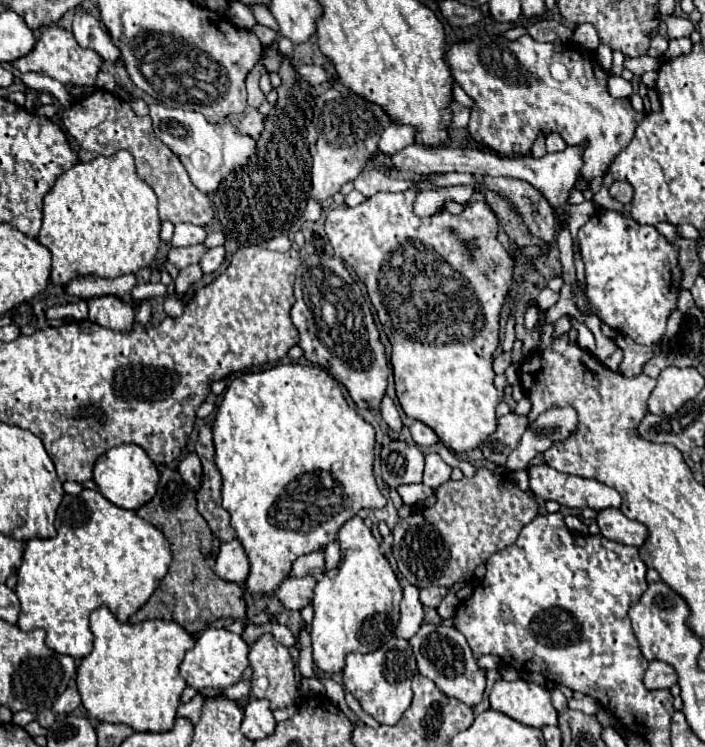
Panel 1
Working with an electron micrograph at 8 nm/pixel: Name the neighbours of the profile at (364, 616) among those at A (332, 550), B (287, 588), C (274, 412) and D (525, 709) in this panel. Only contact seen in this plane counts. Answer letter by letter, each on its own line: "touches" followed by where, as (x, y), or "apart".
A: touches (340, 557)
B: touches (313, 590)
C: touches (344, 524)
D: apart

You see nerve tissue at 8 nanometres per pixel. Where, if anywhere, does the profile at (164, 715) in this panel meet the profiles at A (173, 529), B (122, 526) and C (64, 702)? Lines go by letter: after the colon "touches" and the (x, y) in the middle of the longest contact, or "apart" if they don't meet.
A: touches (165, 619)
B: touches (92, 631)
C: touches (80, 696)

